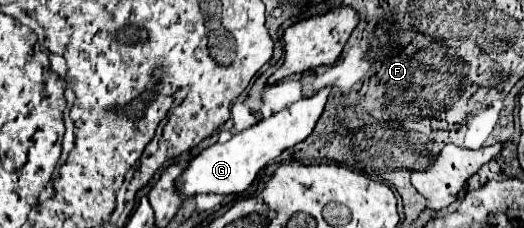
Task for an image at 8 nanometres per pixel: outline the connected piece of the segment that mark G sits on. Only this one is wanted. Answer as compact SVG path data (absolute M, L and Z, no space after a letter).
M320 89L316 95L300 99L290 109L274 113L272 117L258 121L250 129L232 135L232 139L228 143L216 143L216 145L204 149L190 161L190 165L176 179L176 191L182 197L196 197L202 193L232 195L232 193L246 191L262 167L266 167L282 151L286 151L288 147L294 147L296 143L304 141L312 133L316 121L322 115L328 93L330 93L330 89Z

